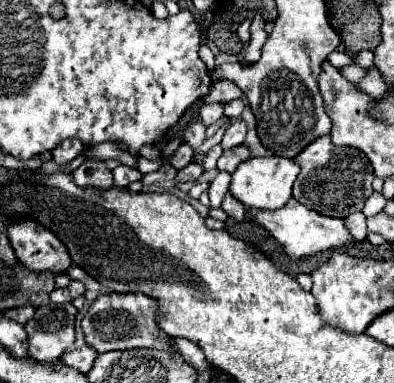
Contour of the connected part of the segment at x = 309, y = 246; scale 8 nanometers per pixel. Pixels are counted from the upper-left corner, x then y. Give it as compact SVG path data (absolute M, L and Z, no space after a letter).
M294 197L286 203L286 207L278 209L278 211L248 211L248 215L252 215L252 221L262 225L264 229L268 229L274 239L284 247L286 255L290 259L302 259L306 255L314 255L332 247L342 247L346 243L356 243L352 239L352 235L348 235L348 229L344 227L342 219L334 219L334 217L326 217L320 215L308 207L304 207L302 203L298 203Z

